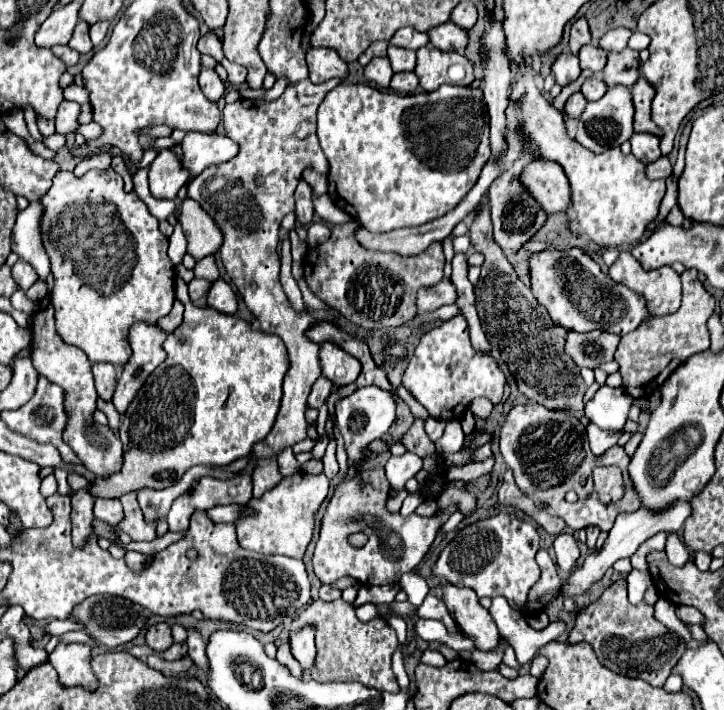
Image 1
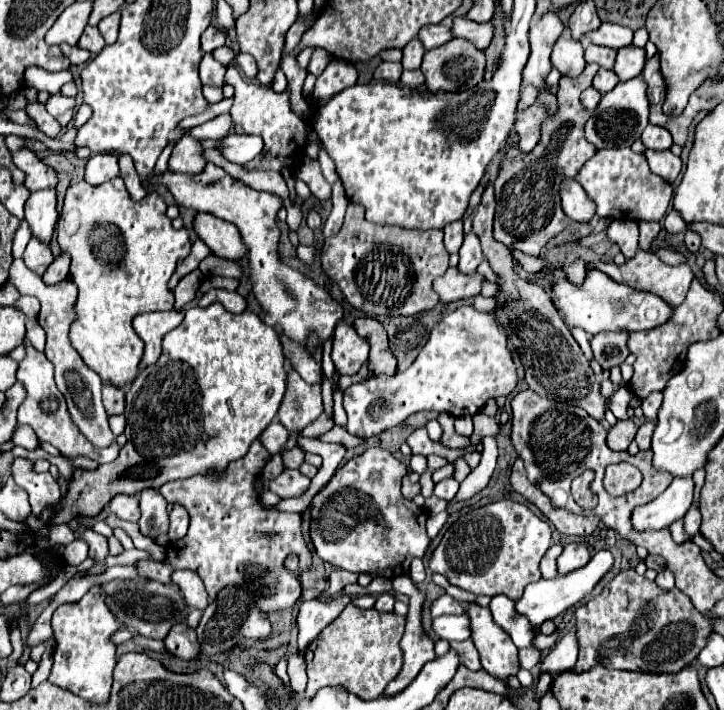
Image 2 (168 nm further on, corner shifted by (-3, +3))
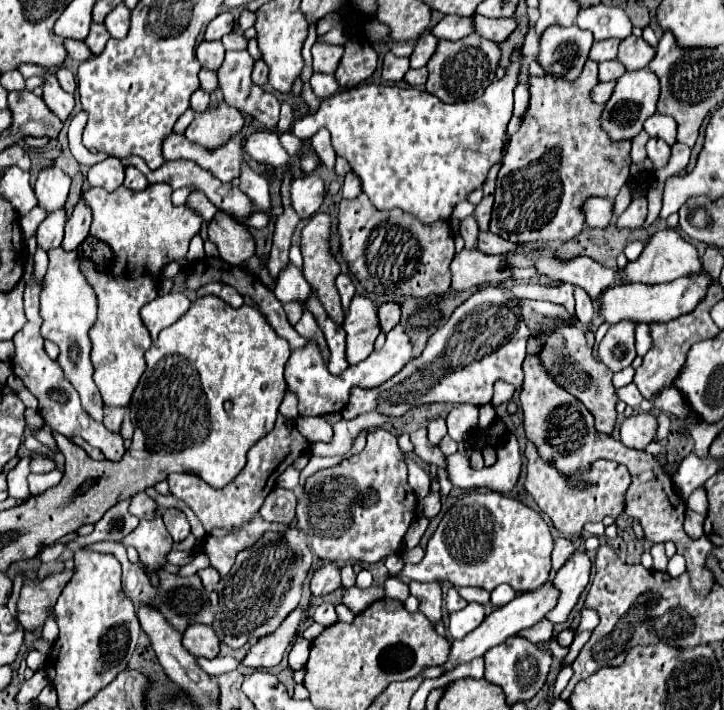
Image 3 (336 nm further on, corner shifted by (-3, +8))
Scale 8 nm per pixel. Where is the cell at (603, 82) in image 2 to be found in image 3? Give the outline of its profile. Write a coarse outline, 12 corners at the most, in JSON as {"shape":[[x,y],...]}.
{"shape":[[619,60],[599,64],[599,80],[619,80],[625,66]]}

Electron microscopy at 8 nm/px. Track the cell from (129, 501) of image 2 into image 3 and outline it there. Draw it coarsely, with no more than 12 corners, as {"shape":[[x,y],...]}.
{"shape":[[145,492],[131,498],[131,512],[137,518],[153,520],[157,502]]}

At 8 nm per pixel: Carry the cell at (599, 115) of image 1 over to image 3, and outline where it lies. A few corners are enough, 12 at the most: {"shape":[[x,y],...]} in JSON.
{"shape":[[627,72],[605,104],[603,130],[631,140],[657,112],[659,78]]}

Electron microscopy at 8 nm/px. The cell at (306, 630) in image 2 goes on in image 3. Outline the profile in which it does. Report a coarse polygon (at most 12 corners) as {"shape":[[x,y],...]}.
{"shape":[[337,562],[319,566],[311,578],[311,592],[325,596],[339,590]]}

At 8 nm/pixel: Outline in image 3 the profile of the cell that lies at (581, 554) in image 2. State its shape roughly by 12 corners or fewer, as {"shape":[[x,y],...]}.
{"shape":[[583,552],[557,572],[551,584],[559,592],[545,614],[561,624],[569,618],[589,584],[591,562]]}

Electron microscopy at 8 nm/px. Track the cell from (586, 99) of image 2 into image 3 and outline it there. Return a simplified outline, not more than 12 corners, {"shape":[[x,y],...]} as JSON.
{"shape":[[615,82],[595,86],[593,100],[605,104],[611,98]]}

